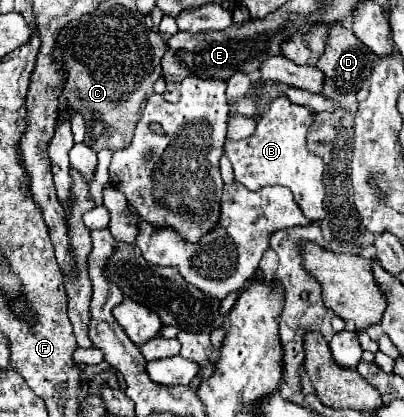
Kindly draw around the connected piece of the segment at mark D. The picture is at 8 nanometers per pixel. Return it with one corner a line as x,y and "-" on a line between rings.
335,23
329,29
327,41
325,41
325,51
315,63
325,73
323,97
333,99
333,101
341,101
347,93
359,91
363,87
363,83
367,81
367,77
371,75
371,67
373,67
375,59
377,59
377,55
367,45
363,45
345,23

